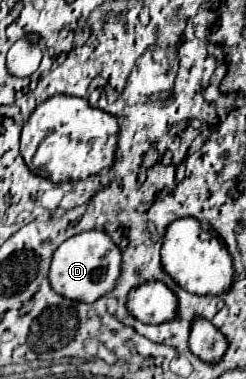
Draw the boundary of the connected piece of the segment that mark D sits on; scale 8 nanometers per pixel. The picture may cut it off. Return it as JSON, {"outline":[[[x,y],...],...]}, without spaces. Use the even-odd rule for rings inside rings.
{"outline":[[[88,230],[80,232],[66,242],[62,242],[52,256],[48,280],[56,294],[78,300],[78,302],[96,302],[100,296],[110,292],[116,286],[116,280],[120,276],[120,250],[110,240],[106,232],[100,230]],[[100,272],[104,272],[104,278],[100,280]]]}

